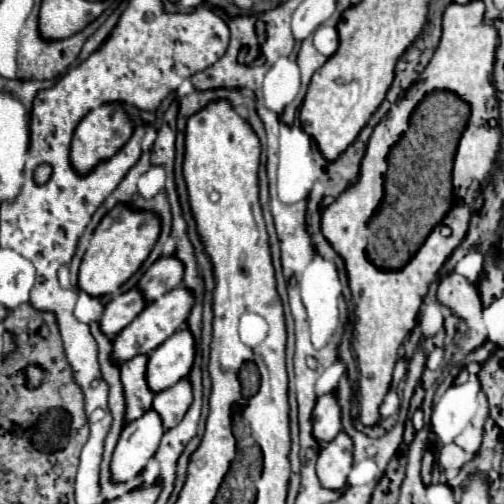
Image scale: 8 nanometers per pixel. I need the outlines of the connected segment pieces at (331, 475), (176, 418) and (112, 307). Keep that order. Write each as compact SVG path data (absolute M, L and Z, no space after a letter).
M340 431L330 443L320 449L316 473L324 487L340 489L346 483L348 473L352 469L352 449L354 443L344 431Z
M188 377L180 379L176 385L164 389L164 391L156 393L154 403L152 403L152 407L160 413L166 429L176 427L182 421L182 417L190 405L192 405L192 383Z
M134 287L118 297L114 297L106 309L104 309L104 315L100 317L100 325L102 325L102 331L108 335L108 337L116 337L132 319L136 319L142 309L146 307L146 297L144 293Z

